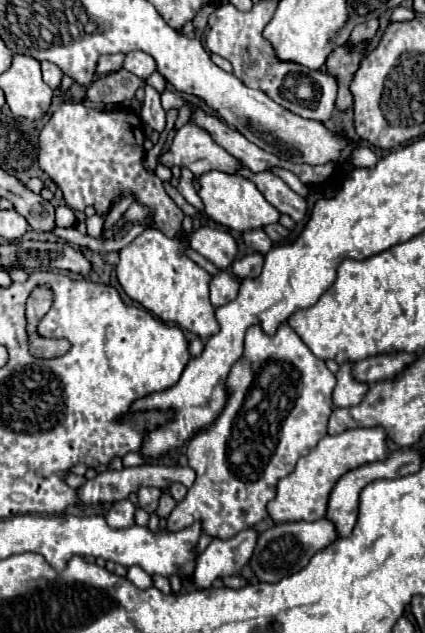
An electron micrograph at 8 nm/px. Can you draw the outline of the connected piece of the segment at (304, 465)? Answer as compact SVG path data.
M355 428L335 436L325 436L319 444L303 458L299 458L295 470L281 478L277 484L277 496L267 504L269 518L273 522L291 520L319 520L327 512L327 498L335 482L349 470L363 466L365 462L377 462L387 456L387 436L381 428Z

